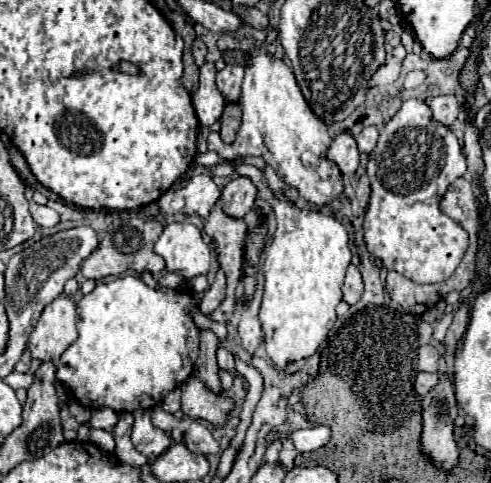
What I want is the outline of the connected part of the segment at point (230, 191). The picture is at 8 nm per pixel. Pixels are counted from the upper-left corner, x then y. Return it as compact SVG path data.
M236 176L224 186L220 206L228 216L244 218L254 208L254 200L256 200L256 186L252 184L252 180Z

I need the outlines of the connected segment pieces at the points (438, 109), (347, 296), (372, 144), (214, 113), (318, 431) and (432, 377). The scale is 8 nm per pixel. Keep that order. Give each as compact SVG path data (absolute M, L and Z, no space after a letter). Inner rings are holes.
M442 94L430 100L430 108L434 112L434 120L438 120L444 126L452 126L452 122L462 112L462 104L452 94Z
M354 264L348 266L346 270L346 280L344 280L344 286L342 286L342 292L344 292L344 302L348 304L356 304L362 296L362 276L358 272L358 268Z
M368 126L364 128L364 132L360 132L356 136L356 142L358 142L358 150L360 152L372 152L376 148L376 140L378 140L378 130L374 126Z
M204 62L200 66L200 86L192 94L192 104L194 104L196 116L202 126L212 126L220 118L220 114L226 106L222 94L218 92L218 88L214 84L214 76L216 76L214 64Z
M314 426L308 430L296 430L288 438L294 442L298 452L306 454L306 452L314 452L314 450L326 446L330 436L332 436L332 432L328 426Z
M418 372L416 376L416 382L414 382L414 388L420 396L428 394L434 386L438 384L438 374L428 374L428 372Z

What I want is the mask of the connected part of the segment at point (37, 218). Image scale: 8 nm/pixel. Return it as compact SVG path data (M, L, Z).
M30 202L30 214L32 214L34 222L36 222L38 226L42 226L42 228L52 228L52 226L56 226L56 224L60 222L58 212L54 212L54 210L48 208L48 206L40 206L40 204L36 204L36 202Z

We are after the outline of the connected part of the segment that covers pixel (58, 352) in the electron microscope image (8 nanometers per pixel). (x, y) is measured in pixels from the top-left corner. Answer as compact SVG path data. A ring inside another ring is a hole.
M58 296L44 308L30 334L28 348L36 360L56 362L76 338L76 304L68 296Z

